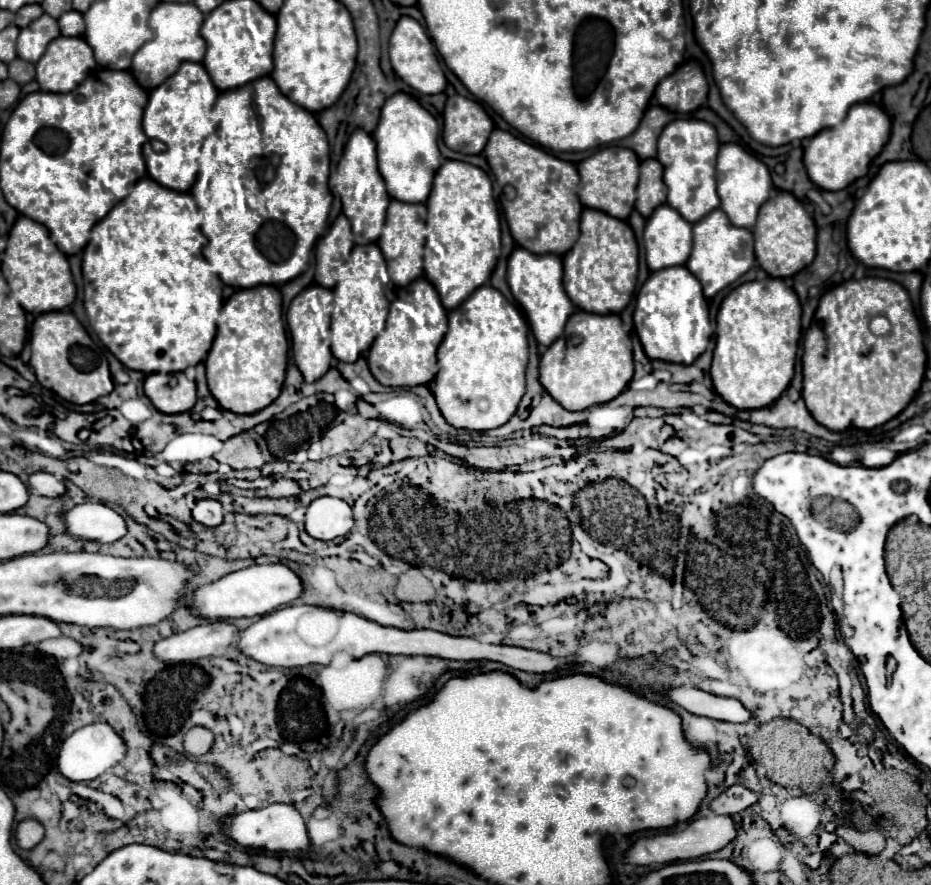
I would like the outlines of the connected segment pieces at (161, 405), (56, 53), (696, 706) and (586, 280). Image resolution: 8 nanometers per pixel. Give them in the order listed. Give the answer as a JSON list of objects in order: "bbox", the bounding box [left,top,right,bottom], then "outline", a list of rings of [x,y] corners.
[{"bbox":[144,372,196,414],"outline":[[[184,372],[148,374],[144,392],[150,402],[164,414],[180,414],[196,404],[196,384]]]},{"bbox":[36,36,96,92],"outline":[[[58,36],[36,64],[36,80],[44,92],[70,92],[96,68],[84,38]]]},{"bbox":[670,688,752,722],"outline":[[[672,688],[670,698],[686,708],[692,714],[722,720],[722,722],[748,722],[752,718],[752,712],[744,708],[740,700],[734,698],[722,698],[714,696],[702,690],[686,690],[686,688]]]},{"bbox":[564,208,638,314],"outline":[[[594,208],[582,210],[580,238],[574,248],[564,254],[564,288],[570,300],[586,312],[620,314],[630,302],[638,274],[638,244],[628,222]]]}]

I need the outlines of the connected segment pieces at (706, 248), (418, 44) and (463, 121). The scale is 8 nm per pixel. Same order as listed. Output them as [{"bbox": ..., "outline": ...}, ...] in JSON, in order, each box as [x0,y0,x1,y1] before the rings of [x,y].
[{"bbox":[686,208,754,298],"outline":[[[716,208],[702,220],[694,224],[694,246],[692,254],[686,262],[686,268],[698,278],[702,284],[704,296],[712,298],[722,288],[730,286],[734,280],[738,280],[744,272],[748,272],[754,264],[754,238],[748,228],[738,228],[730,224],[728,216]]]},{"bbox":[390,16,446,94],"outline":[[[402,16],[390,36],[390,62],[398,78],[422,94],[438,94],[446,88],[446,78],[436,58],[432,40],[426,36],[424,28],[410,16]]]},{"bbox":[444,94,494,154],"outline":[[[452,94],[444,108],[444,144],[462,154],[480,154],[494,130],[478,100]]]}]

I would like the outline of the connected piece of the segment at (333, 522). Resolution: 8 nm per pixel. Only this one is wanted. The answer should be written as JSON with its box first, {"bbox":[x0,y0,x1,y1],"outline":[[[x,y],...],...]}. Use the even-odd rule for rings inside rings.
{"bbox":[306,496,354,540],"outline":[[[332,496],[316,498],[306,510],[306,532],[318,540],[332,540],[354,528],[352,508]]]}

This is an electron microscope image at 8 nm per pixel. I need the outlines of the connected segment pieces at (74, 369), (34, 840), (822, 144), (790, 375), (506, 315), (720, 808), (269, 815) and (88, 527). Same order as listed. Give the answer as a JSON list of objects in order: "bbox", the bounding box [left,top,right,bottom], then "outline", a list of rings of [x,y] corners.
[{"bbox":[30,312,114,404],"outline":[[[46,312],[38,316],[32,324],[30,350],[32,350],[30,366],[38,382],[44,388],[54,390],[68,402],[88,404],[104,394],[110,394],[114,388],[108,370],[108,360],[102,348],[92,342],[88,332],[72,312]]]},{"bbox":[16,818,44,848],"outline":[[[26,818],[18,824],[16,828],[16,844],[20,848],[34,848],[40,840],[44,838],[44,826],[38,822],[38,820],[32,820],[32,818]]]},{"bbox":[804,102,890,190],"outline":[[[874,102],[854,104],[846,120],[834,128],[824,128],[812,136],[804,148],[804,166],[808,177],[822,190],[842,190],[868,174],[870,162],[880,154],[890,138],[890,116]]]},{"bbox":[712,278,804,410],"outline":[[[764,278],[764,280],[752,280],[744,282],[738,288],[734,288],[722,302],[720,312],[716,318],[716,348],[712,358],[712,382],[716,392],[732,406],[740,410],[752,410],[752,408],[764,408],[770,406],[780,394],[786,394],[792,402],[802,397],[802,390],[799,392],[791,385],[796,373],[801,373],[802,389],[804,390],[804,366],[795,371],[796,352],[800,342],[800,300],[796,292],[784,284],[784,280]]]},{"bbox":[428,284,528,430],"outline":[[[484,284],[482,288],[478,288],[478,292],[474,292],[474,296],[470,296],[470,300],[466,300],[466,304],[462,304],[462,308],[454,308],[454,312],[448,312],[448,332],[442,340],[442,344],[438,346],[438,374],[436,380],[432,380],[428,384],[428,388],[432,390],[438,408],[442,412],[442,416],[454,426],[454,428],[466,428],[466,430],[490,430],[490,428],[498,428],[502,424],[506,424],[510,420],[510,416],[516,412],[520,398],[524,396],[524,372],[526,372],[526,364],[528,364],[528,324],[526,318],[522,314],[522,310],[514,304],[510,304],[500,290],[492,288],[490,284]]]},{"bbox":[710,786,760,814],"outline":[[[730,786],[728,790],[724,790],[712,804],[710,808],[716,812],[716,814],[738,814],[738,812],[744,812],[746,808],[754,806],[756,802],[760,800],[760,794],[750,790],[750,788],[744,788],[744,786]]]},{"bbox":[224,804,310,852],"outline":[[[272,804],[272,806],[260,808],[260,810],[250,810],[250,812],[242,812],[242,814],[236,814],[236,816],[228,816],[224,832],[246,848],[266,848],[266,850],[274,850],[274,852],[294,852],[294,850],[306,850],[310,846],[304,820],[294,810],[294,806],[290,806],[290,804]]]},{"bbox":[64,502,126,542],"outline":[[[102,502],[78,504],[64,514],[68,532],[94,542],[116,542],[126,536],[126,520]]]}]

